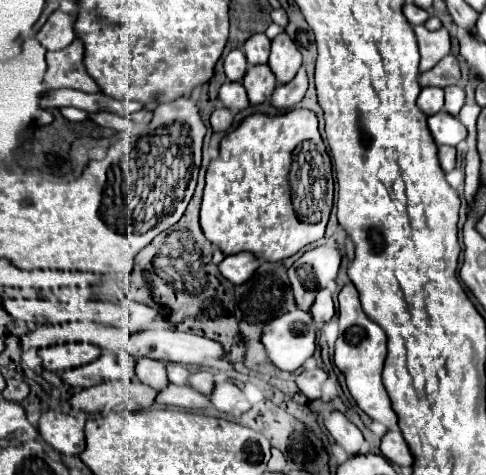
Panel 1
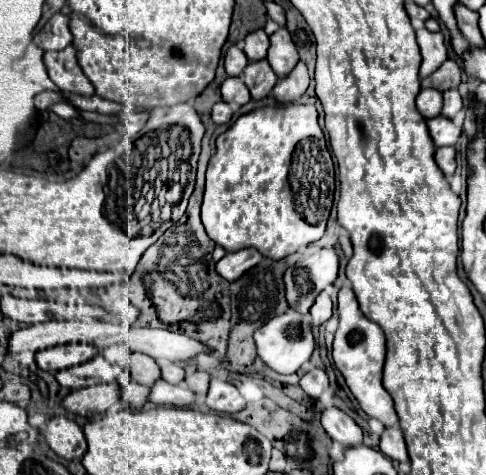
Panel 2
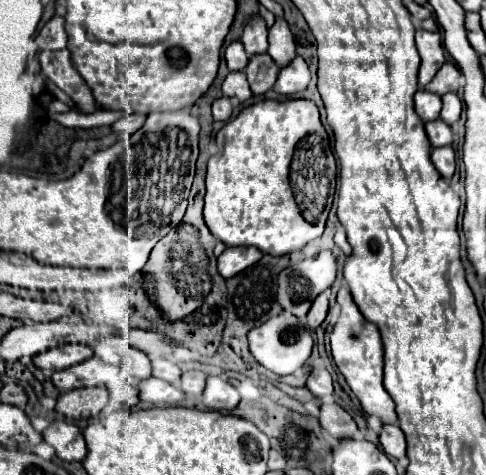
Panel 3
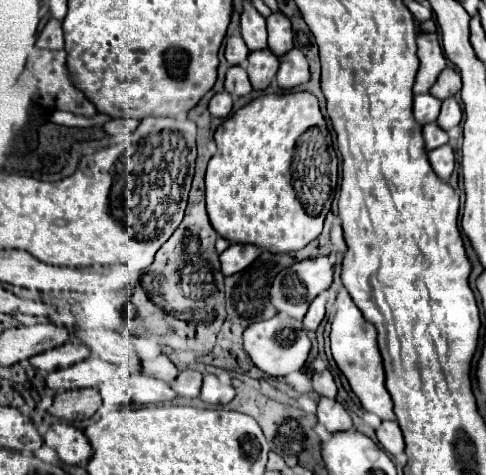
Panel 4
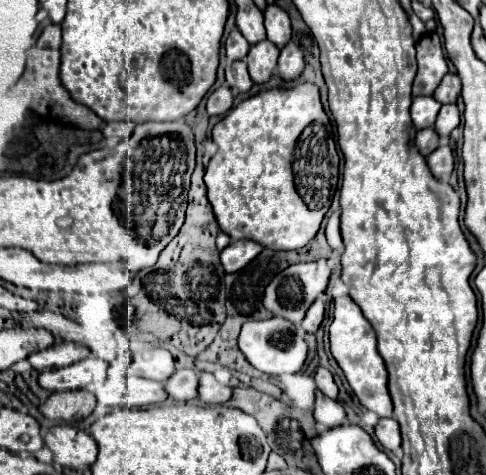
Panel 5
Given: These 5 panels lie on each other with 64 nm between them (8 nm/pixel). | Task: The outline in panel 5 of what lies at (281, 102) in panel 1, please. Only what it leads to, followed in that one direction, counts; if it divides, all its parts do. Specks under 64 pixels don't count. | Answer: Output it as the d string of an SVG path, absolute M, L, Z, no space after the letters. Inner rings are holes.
M290 42L290 44L286 44L280 50L278 74L280 74L282 80L290 82L290 80L296 80L302 72L304 72L304 56L302 56L302 50L294 42Z

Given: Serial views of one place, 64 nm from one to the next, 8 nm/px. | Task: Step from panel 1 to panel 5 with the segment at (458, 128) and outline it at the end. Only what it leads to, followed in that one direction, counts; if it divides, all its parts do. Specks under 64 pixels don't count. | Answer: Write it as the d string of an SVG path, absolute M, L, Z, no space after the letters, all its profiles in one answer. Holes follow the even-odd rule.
M422 128L422 130L418 130L418 134L416 134L416 144L418 144L418 150L420 150L424 156L428 156L432 150L438 148L440 136L438 136L438 132L436 132L434 128Z

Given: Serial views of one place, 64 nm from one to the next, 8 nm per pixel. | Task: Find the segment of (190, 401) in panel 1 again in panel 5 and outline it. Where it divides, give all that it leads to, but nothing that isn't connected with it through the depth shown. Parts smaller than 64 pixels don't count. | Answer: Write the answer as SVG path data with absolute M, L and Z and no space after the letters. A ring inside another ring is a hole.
M128 376L126 388L122 392L122 404L124 406L148 406L158 404L168 398L168 392L164 390L162 382L140 378L140 376Z

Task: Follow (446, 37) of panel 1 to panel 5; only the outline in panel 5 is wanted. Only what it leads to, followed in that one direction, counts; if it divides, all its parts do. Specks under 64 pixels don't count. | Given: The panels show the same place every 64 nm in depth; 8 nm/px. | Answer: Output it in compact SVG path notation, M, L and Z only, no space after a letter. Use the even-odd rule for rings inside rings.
M436 32L424 34L416 42L416 50L418 50L418 74L414 80L412 94L414 96L428 96L436 90L442 76L448 72L446 56L444 56L440 38Z

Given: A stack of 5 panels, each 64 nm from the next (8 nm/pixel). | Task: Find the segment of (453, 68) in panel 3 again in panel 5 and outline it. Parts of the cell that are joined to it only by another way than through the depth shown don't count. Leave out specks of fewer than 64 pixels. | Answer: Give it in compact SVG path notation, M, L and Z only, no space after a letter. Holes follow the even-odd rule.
M448 72L444 78L442 78L442 82L438 84L438 88L434 90L434 98L440 102L440 104L452 104L452 102L456 102L456 98L460 96L460 78L458 78L458 74L452 74L452 72Z

